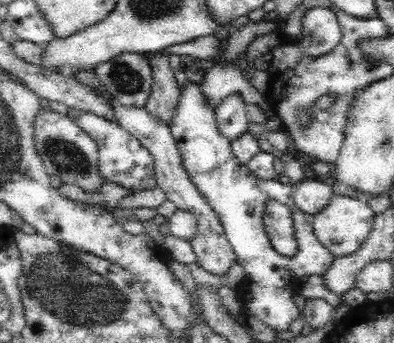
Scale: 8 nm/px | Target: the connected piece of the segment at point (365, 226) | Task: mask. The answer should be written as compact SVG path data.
M333 194L325 208L314 215L314 233L317 240L328 248L333 256L353 254L364 243L374 225L376 213L364 200Z

